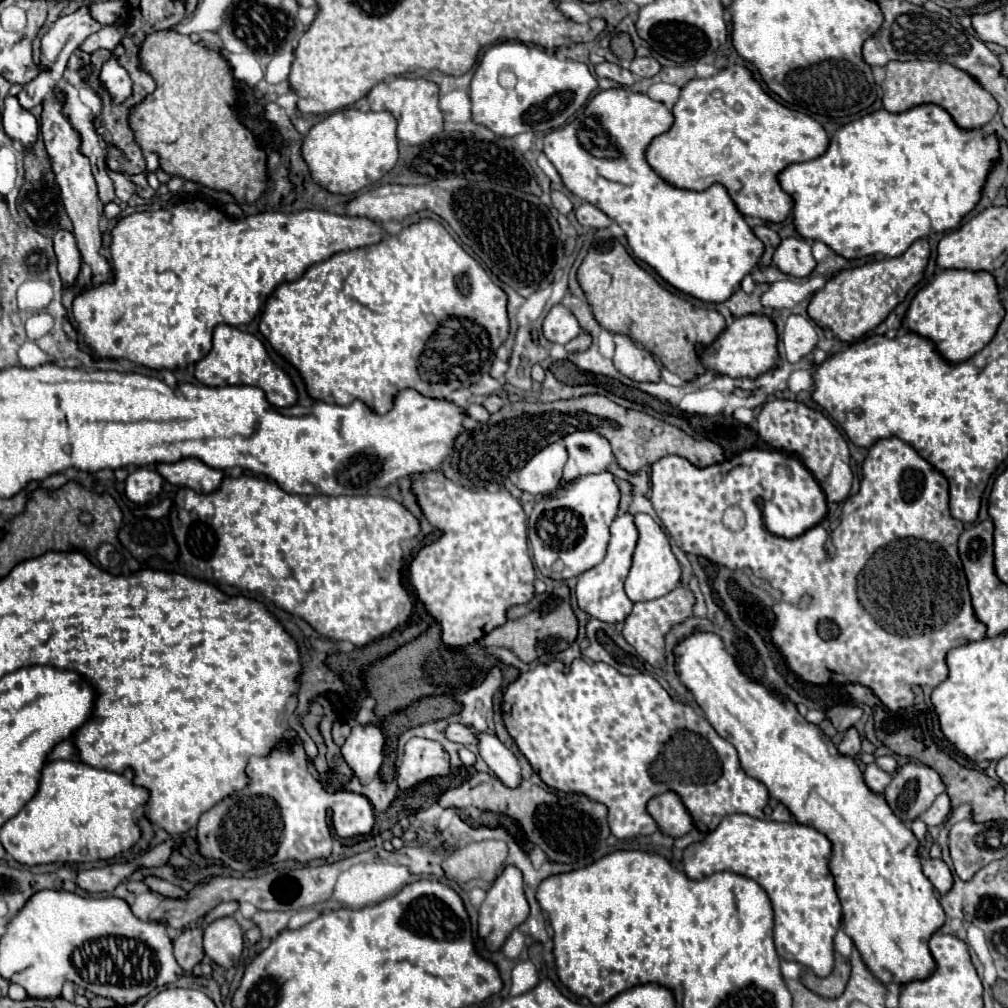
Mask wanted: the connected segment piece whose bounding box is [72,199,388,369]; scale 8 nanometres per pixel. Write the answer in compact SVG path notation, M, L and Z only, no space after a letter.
M202 199L178 203L172 209L136 211L118 221L112 231L114 283L90 287L74 299L72 317L80 323L82 341L94 357L128 357L152 369L176 369L200 361L212 347L212 331L218 323L244 325L264 307L264 301L284 281L296 281L304 271L332 253L352 251L380 243L388 233L368 217L334 215L304 209L296 213L264 211L242 219L230 219Z

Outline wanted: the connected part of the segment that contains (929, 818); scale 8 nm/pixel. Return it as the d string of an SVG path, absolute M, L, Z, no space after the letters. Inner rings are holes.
M942 793L942 795L930 805L930 809L922 813L922 821L924 821L928 827L932 827L932 825L942 825L942 823L948 819L950 809L952 809L952 807L950 807L950 797L948 797L946 793Z

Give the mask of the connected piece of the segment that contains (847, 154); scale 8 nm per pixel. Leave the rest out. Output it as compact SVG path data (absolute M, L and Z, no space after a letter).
M926 103L902 113L880 109L840 127L822 157L788 165L778 175L778 181L794 199L792 215L804 239L822 241L846 259L868 255L898 257L916 239L956 229L960 219L980 201L984 183L998 161L1000 139L996 133L986 135L982 129L960 129L946 109Z

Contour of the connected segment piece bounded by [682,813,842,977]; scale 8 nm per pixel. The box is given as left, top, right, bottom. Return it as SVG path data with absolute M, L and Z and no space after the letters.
M736 813L724 817L724 821L704 837L704 841L688 845L684 849L682 863L684 863L684 873L690 879L702 879L718 871L732 871L754 879L762 889L766 889L774 907L774 943L778 955L782 959L810 967L818 977L828 977L834 969L834 937L836 931L840 929L840 917L842 917L840 901L834 889L834 877L828 867L830 855L832 855L830 839L818 829L812 829L810 825L802 825L796 821L776 823L776 821L754 819L750 815Z

